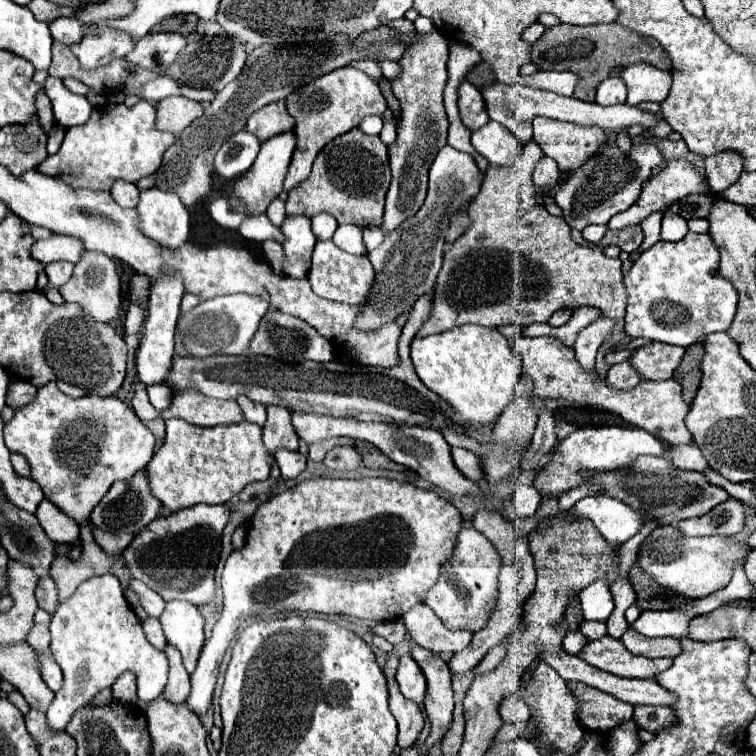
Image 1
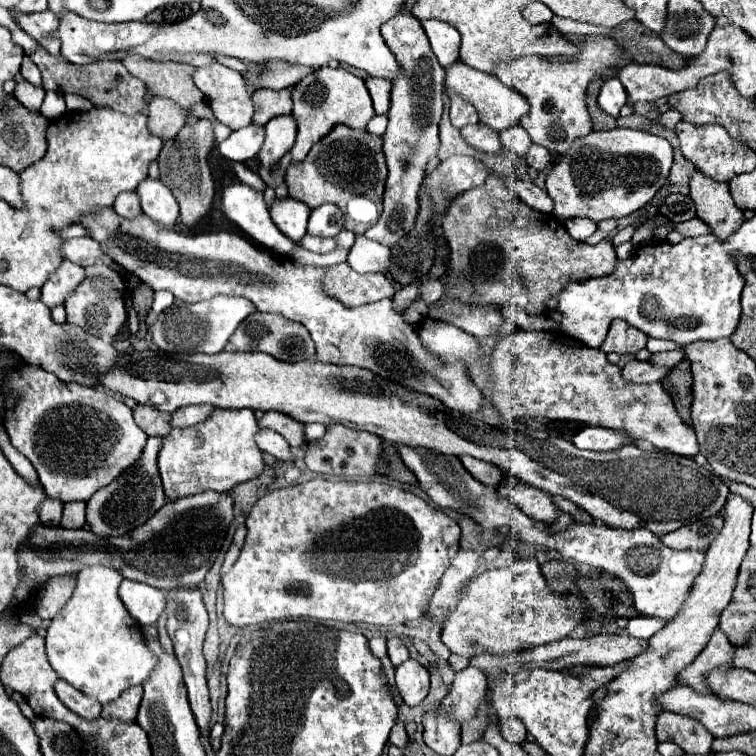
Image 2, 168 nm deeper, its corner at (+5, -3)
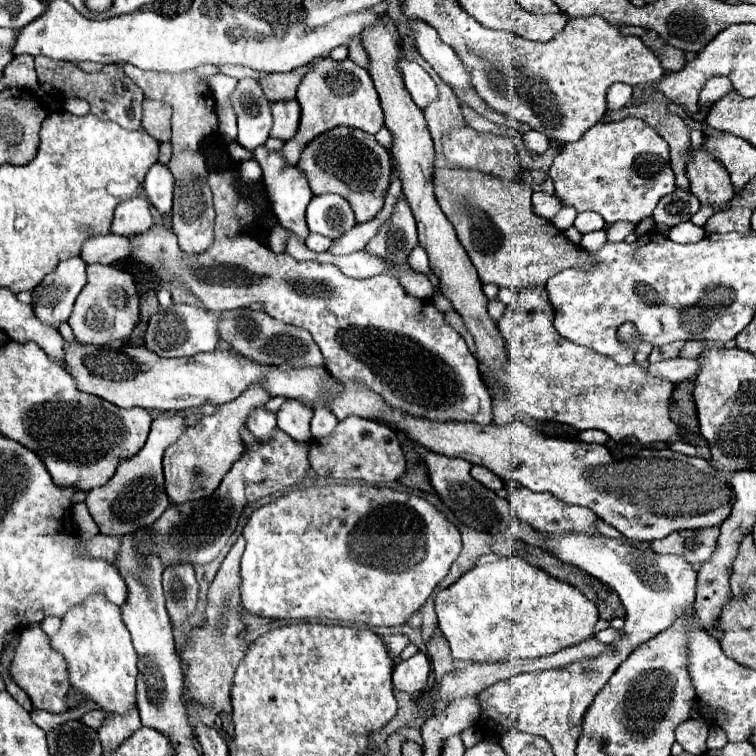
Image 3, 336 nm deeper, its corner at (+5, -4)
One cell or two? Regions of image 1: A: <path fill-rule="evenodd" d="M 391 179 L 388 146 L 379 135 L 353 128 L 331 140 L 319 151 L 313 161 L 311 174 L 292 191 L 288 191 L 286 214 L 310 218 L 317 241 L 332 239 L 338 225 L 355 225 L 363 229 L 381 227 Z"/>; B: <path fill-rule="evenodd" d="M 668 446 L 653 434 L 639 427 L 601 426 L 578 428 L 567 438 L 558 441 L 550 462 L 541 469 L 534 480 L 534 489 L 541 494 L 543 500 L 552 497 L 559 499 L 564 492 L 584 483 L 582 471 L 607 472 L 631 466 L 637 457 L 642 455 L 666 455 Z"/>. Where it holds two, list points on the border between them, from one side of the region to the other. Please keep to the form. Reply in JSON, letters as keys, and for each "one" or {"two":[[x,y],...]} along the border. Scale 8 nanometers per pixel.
{"A":{"two":[[310,218],[321,211],[326,211],[331,214],[338,224]]},"B":"one"}

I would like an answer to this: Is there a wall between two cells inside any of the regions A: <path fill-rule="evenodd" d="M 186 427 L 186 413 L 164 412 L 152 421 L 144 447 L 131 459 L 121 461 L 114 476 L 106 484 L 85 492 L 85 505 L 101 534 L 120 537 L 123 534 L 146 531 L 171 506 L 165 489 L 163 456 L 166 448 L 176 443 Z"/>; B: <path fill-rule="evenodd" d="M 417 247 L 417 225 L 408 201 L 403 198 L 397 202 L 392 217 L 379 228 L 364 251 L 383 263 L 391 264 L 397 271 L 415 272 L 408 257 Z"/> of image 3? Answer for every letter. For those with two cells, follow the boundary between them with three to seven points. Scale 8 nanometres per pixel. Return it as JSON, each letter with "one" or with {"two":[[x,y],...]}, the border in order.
{"A":"one","B":"one"}

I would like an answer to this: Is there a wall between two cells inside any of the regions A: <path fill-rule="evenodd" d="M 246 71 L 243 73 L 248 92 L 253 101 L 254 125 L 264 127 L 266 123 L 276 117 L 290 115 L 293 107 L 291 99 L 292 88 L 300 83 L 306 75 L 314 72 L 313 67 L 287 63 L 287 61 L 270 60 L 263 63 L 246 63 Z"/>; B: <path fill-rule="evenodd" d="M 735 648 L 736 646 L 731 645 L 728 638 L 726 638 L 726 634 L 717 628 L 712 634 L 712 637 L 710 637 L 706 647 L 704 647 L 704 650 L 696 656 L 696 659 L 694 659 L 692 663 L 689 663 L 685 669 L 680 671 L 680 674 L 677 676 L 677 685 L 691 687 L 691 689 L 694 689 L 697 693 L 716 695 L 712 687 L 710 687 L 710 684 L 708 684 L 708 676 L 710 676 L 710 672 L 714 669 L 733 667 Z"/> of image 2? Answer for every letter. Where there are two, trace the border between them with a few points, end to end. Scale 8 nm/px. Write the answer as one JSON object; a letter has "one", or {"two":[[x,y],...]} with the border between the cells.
{"A":{"two":[[291,88],[279,90],[260,88],[251,94]]},"B":"one"}

